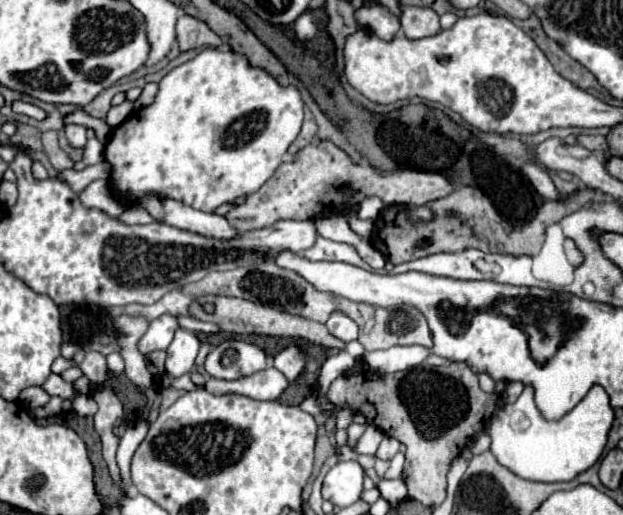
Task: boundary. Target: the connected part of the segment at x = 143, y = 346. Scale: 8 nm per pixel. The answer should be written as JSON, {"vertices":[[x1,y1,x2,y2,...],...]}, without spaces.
{"vertices":[[164,314,160,318,156,318,146,334,140,338,138,342,138,350,142,354,148,354,148,352,154,352,154,350,166,350,168,344,174,340,174,334,176,330,180,328,178,324,178,318,172,316,172,314]]}

